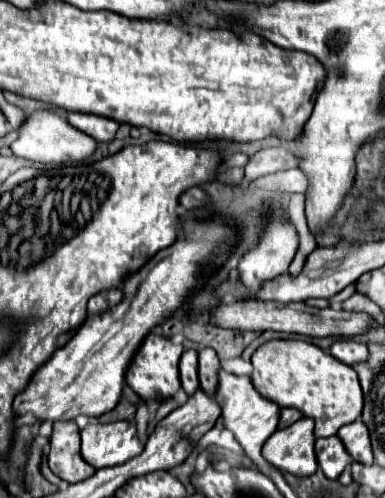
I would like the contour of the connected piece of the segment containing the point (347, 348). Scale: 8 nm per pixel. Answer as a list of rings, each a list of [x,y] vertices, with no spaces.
[[[337,339],[331,345],[331,355],[339,361],[343,361],[345,365],[353,365],[357,361],[365,361],[369,351],[365,343],[359,343],[355,339]]]

